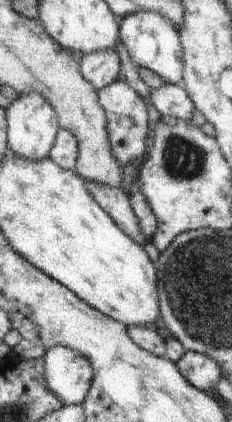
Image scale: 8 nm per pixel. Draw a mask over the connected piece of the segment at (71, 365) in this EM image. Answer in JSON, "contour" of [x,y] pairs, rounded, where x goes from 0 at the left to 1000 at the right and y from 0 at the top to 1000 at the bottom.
{"contour":[[[280,820],[216,822],[181,846],[207,924],[280,962],[366,950],[401,903],[388,851]]]}

